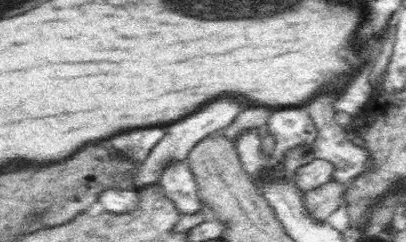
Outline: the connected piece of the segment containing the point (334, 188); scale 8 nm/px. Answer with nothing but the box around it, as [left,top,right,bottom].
[305,181,347,223]

